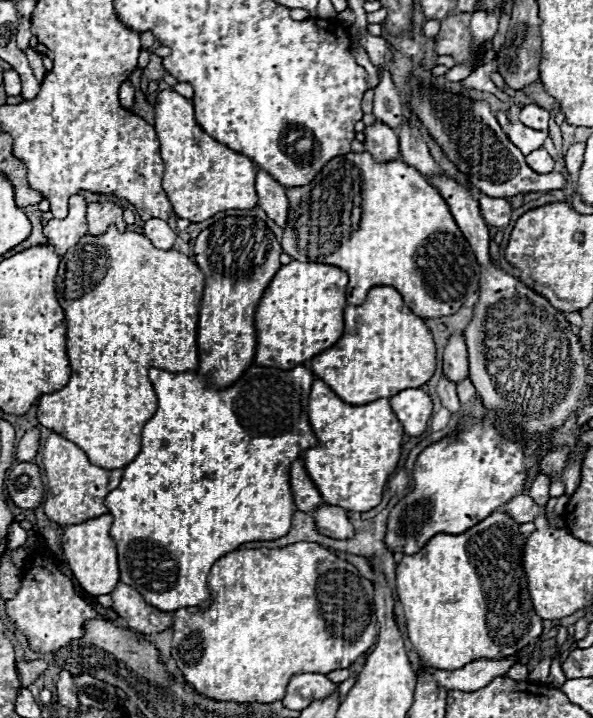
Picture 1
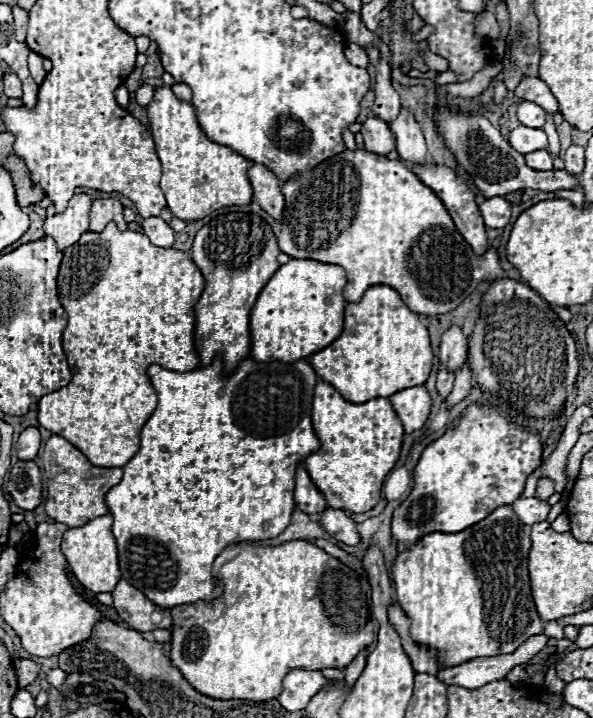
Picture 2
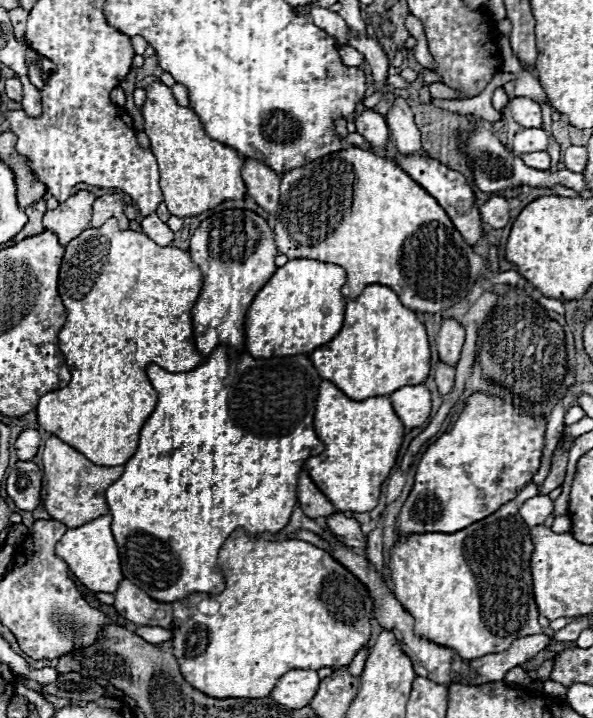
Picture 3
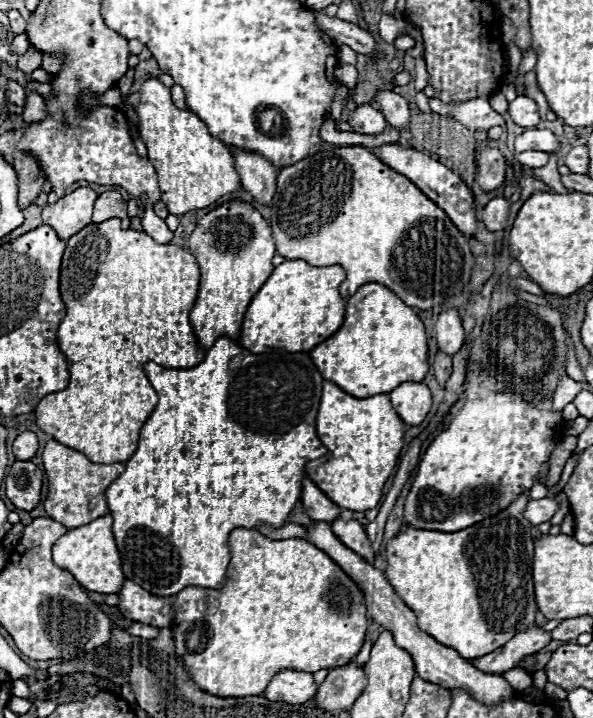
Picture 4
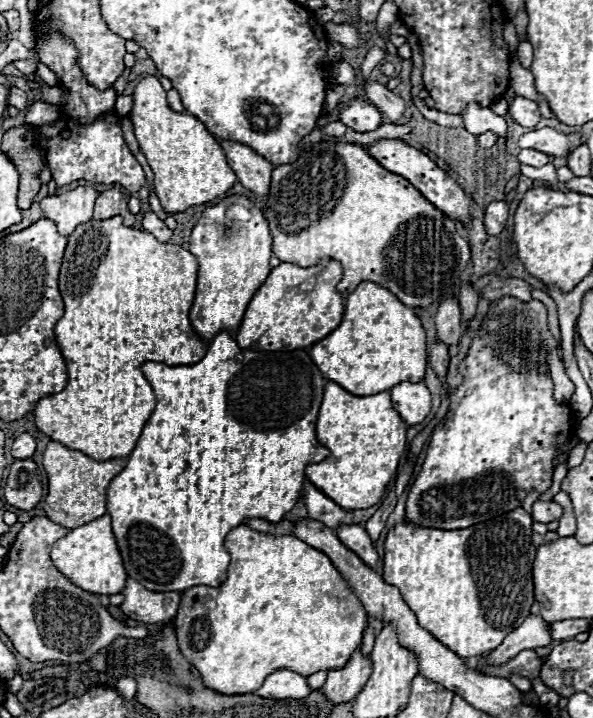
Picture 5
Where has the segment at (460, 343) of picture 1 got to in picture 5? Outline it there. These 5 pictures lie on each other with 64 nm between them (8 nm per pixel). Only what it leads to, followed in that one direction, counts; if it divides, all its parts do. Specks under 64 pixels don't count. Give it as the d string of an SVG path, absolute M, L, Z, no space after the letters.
M444 300L436 312L436 332L442 344L456 346L462 336L460 326L460 306L456 300Z

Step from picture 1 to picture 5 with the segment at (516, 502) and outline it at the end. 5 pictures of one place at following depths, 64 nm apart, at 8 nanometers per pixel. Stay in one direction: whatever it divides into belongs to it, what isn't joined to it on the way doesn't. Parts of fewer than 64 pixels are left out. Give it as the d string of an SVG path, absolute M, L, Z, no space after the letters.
M550 500L550 502L534 502L534 506L532 506L532 518L534 518L534 522L544 522L544 524L548 524L548 522L552 522L552 520L558 520L558 518L562 518L562 506L560 504L556 504L554 500Z

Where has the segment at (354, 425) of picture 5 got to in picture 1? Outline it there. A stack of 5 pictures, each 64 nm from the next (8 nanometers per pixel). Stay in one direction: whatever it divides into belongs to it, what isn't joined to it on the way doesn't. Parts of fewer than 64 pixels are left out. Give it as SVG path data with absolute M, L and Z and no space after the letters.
M314 380L308 396L308 420L322 448L304 452L304 466L326 504L352 512L368 512L382 502L382 492L396 470L402 446L402 424L386 398L364 406L342 402L322 380Z

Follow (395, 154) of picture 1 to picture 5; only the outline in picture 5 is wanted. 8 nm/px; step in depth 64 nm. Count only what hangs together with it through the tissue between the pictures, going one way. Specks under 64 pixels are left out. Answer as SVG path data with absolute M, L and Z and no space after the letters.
M350 100L340 110L340 120L354 132L372 132L382 124L382 114L366 100Z

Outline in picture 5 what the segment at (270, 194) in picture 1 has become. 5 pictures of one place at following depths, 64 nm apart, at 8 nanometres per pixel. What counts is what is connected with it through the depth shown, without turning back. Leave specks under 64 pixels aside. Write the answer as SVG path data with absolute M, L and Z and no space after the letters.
M222 140L220 146L228 156L228 164L238 176L238 182L254 192L260 198L266 198L270 192L270 180L274 164L270 164L264 156L256 154L252 148L236 144L232 140Z

